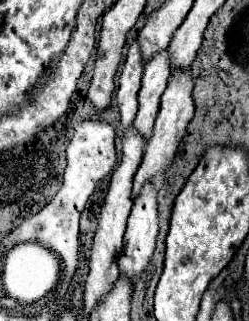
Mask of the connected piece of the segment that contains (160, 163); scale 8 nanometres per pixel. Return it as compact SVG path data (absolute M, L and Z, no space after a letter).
M189 70L173 72L173 76L169 78L169 84L167 84L167 90L165 90L163 96L161 96L161 110L159 110L159 116L157 116L157 120L155 120L153 136L151 136L151 140L147 142L145 154L143 154L143 160L141 160L141 166L139 166L139 170L135 172L135 176L133 176L133 190L131 190L131 198L133 198L133 200L139 196L141 188L143 188L147 182L153 182L159 174L167 172L167 168L171 166L173 156L175 156L175 152L177 152L177 146L179 146L181 138L187 134L187 122L193 118L193 112L195 112L191 92L193 92L191 72L189 72Z

